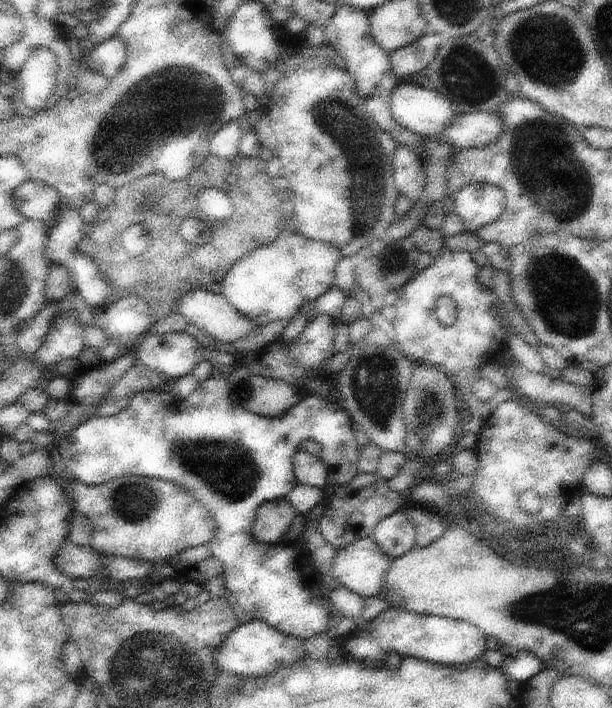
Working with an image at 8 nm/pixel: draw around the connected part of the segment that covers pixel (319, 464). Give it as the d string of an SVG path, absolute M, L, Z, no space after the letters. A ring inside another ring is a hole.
M298 448L294 456L294 472L299 484L314 486L314 488L326 486L328 470L323 458L318 458L302 448Z

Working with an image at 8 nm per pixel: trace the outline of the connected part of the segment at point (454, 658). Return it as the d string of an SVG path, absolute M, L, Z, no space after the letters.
M403 606L389 607L369 622L364 622L364 625L365 628L357 625L348 634L333 633L333 641L336 643L328 650L332 662L336 658L344 658L357 660L372 668L380 668L385 664L388 654L395 652L400 658L418 658L424 662L450 666L473 663L486 650L488 634L482 632L478 626L450 617L410 612Z

